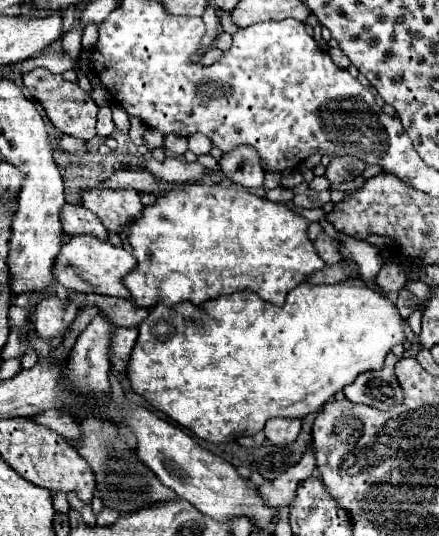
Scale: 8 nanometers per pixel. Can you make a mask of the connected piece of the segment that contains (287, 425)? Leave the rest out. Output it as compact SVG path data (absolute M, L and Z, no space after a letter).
M269 418L263 432L273 444L283 446L291 444L297 438L299 430L301 430L301 420L297 418Z

